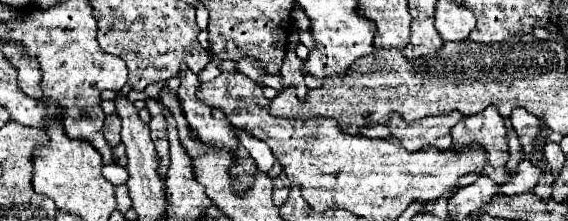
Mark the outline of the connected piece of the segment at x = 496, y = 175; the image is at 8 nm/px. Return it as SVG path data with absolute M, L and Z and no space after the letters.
M486 165L486 171L482 171L482 175L488 175L494 183L506 183L506 179L508 179L508 171L504 167L494 169L494 167Z

